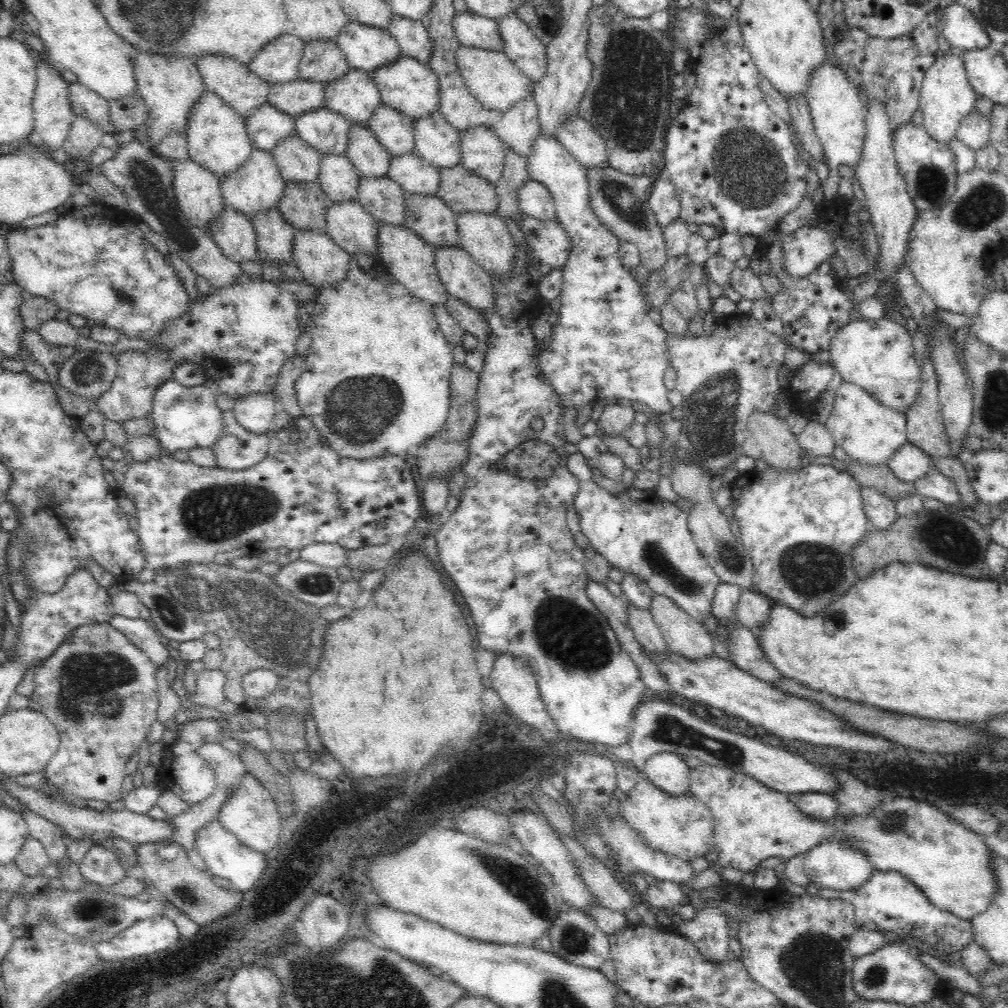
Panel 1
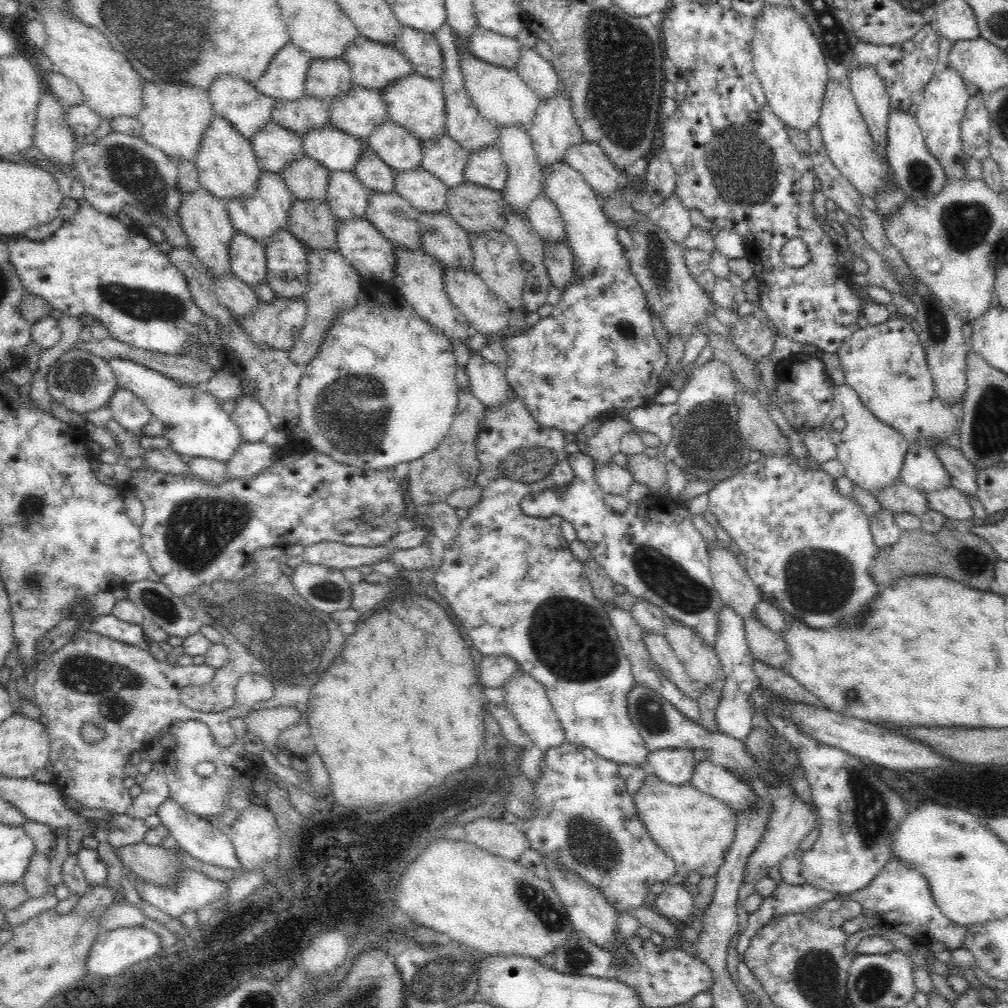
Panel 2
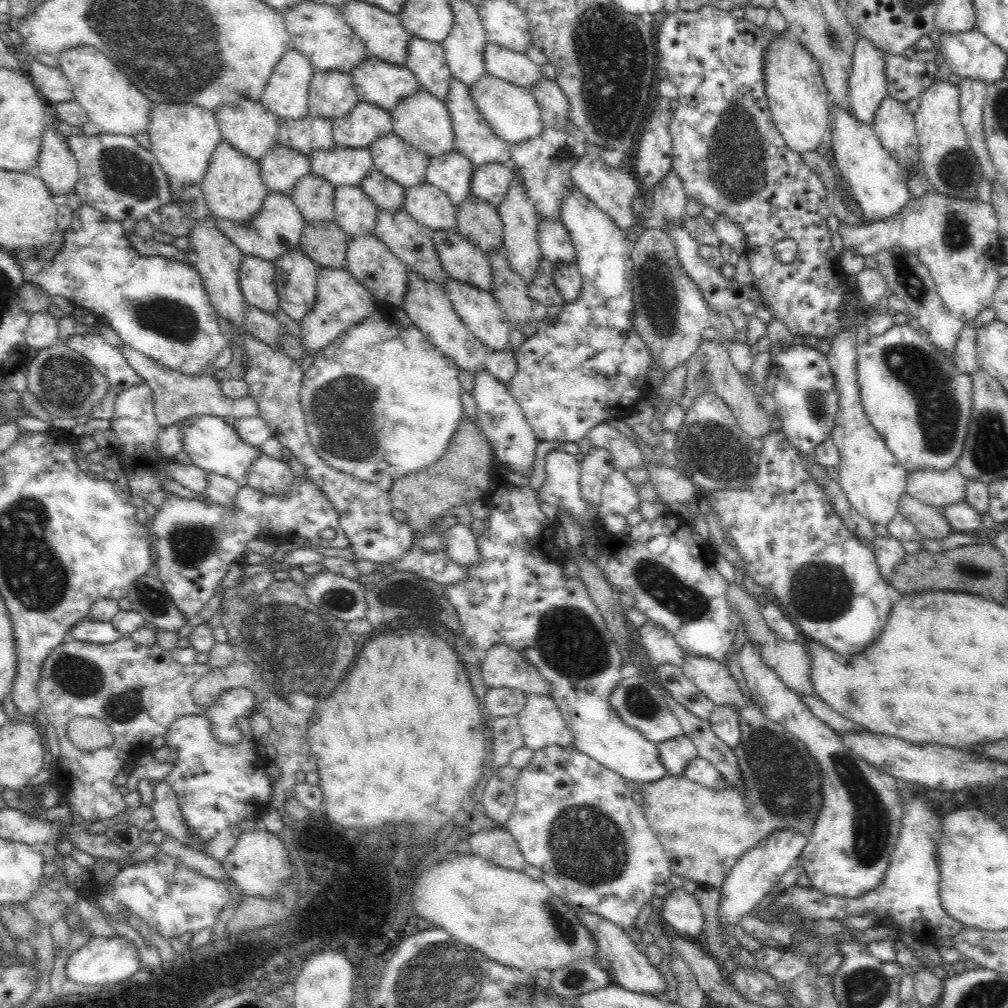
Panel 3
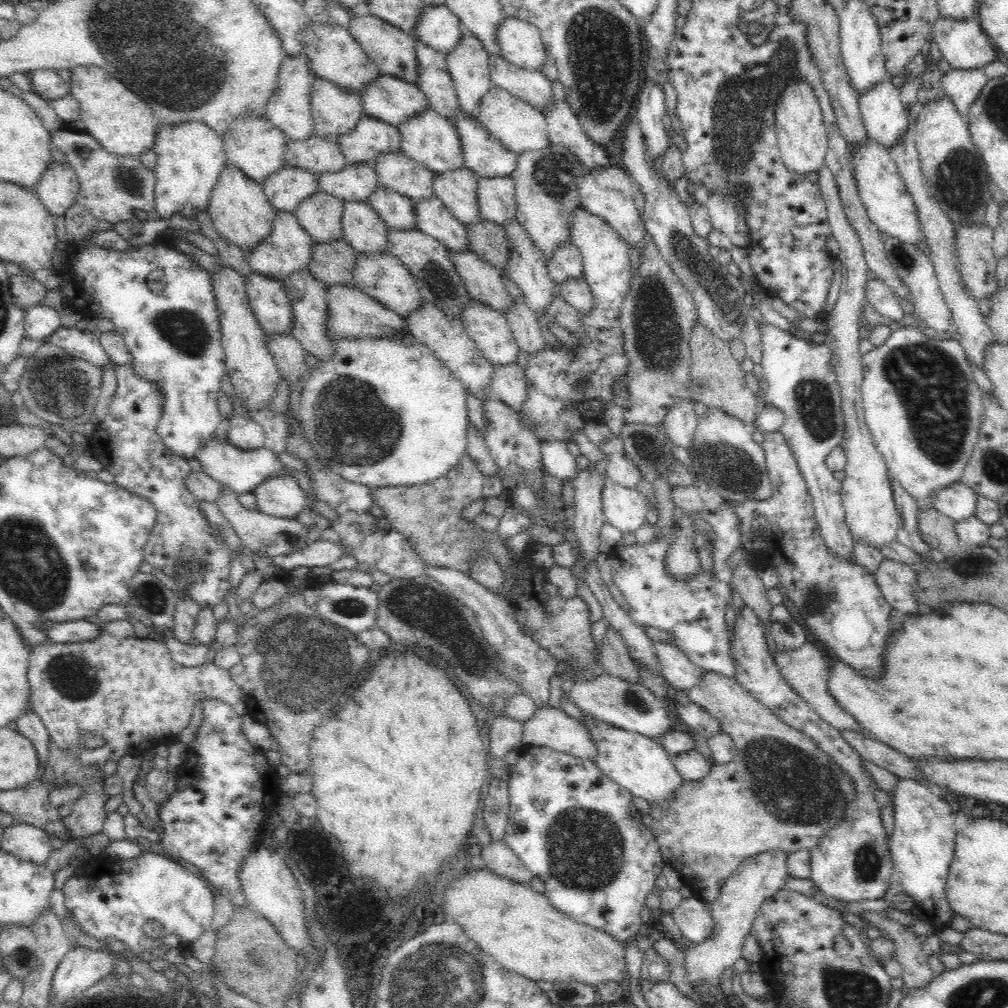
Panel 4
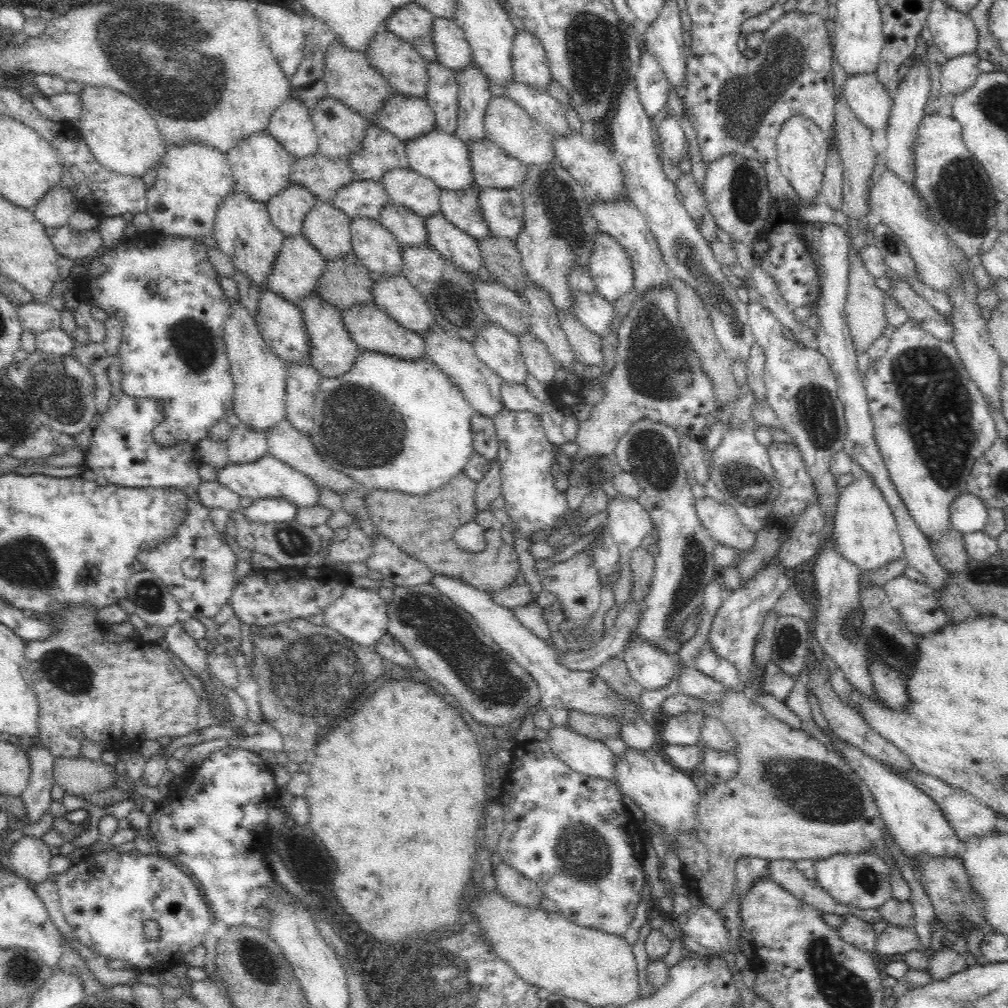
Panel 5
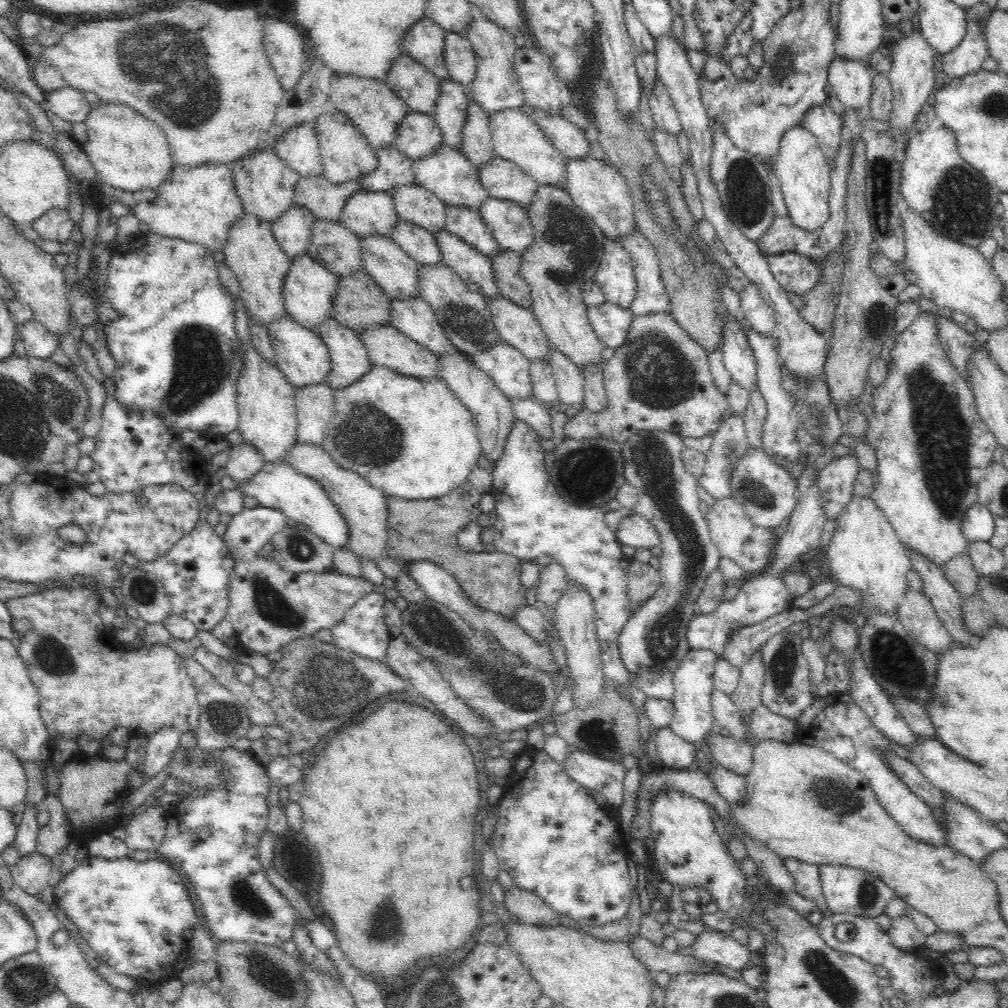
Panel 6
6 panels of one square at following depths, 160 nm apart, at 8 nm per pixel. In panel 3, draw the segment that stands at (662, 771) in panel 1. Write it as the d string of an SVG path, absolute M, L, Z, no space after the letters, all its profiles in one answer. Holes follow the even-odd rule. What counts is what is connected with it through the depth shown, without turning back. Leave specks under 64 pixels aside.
M684 734L659 742L657 747L668 775L682 775L684 766L697 756L696 745Z

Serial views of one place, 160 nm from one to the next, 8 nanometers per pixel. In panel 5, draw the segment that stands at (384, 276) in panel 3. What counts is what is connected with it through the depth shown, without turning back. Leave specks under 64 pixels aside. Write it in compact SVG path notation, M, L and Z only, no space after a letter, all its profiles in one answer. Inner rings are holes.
M403 274L373 278L371 291L377 308L392 317L400 326L424 338L436 322L416 287Z

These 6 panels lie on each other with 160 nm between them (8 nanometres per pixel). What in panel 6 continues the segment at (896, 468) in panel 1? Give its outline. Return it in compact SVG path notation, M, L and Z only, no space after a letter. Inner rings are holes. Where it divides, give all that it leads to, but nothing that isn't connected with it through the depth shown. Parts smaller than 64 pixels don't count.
M974 504L962 518L962 535L968 542L990 542L994 536L994 516L982 504Z

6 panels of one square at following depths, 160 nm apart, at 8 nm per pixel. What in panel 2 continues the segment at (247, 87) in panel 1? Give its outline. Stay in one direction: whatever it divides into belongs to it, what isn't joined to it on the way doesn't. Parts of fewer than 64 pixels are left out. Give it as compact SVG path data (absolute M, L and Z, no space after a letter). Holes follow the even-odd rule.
M220 76L210 86L209 100L214 115L224 117L232 127L251 142L251 138L271 121L275 101L268 96L263 96L248 81L234 76Z

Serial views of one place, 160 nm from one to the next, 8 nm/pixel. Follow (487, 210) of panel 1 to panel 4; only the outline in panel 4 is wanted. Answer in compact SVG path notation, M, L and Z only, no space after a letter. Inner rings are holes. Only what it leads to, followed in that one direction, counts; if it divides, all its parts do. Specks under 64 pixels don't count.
M486 220L468 225L466 230L469 250L502 271L510 256L505 230Z

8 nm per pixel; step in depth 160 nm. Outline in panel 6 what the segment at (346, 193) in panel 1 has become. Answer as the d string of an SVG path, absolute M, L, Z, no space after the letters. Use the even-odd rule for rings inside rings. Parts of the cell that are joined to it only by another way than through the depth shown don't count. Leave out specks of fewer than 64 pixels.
M370 235L359 239L359 243L362 251L364 270L392 300L420 297L419 266L391 237Z

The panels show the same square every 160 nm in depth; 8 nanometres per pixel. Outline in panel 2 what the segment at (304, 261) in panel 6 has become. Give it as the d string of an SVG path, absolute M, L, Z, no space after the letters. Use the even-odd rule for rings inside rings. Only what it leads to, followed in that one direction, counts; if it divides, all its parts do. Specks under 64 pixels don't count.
M264 172L258 180L257 191L251 197L242 198L242 200L232 199L225 205L234 232L244 233L258 243L266 244L276 236L279 230L287 228L295 199L281 175Z

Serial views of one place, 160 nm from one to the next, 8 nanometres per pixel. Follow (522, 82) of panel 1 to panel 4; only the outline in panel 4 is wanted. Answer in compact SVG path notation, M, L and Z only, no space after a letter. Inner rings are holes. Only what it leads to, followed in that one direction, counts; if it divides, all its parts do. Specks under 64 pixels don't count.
M493 87L482 98L478 120L488 129L492 138L500 141L504 148L518 155L546 148L551 143L547 133L547 122L542 112L502 88Z

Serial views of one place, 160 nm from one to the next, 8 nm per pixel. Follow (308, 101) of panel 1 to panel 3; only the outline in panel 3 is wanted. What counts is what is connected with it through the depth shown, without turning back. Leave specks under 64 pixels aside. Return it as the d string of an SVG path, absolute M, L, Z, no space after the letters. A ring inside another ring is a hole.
M309 114L300 120L280 120L278 142L306 156L314 151L335 149L333 121Z

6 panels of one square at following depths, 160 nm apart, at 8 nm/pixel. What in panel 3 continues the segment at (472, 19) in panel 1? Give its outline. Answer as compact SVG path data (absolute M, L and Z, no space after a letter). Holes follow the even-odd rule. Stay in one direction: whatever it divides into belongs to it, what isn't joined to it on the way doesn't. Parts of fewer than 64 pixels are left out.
M490 42L484 48L484 61L487 74L506 80L528 92L538 86L537 82L543 76L541 66L531 62L524 54Z

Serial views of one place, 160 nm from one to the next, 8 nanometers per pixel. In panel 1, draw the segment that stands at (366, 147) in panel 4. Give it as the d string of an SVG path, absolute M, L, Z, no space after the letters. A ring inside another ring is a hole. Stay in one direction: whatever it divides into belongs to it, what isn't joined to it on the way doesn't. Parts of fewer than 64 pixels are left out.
M352 70L337 81L328 83L324 88L324 105L327 110L336 112L348 121L348 124L368 126L370 117L378 110L381 103L379 89L372 76L360 70Z

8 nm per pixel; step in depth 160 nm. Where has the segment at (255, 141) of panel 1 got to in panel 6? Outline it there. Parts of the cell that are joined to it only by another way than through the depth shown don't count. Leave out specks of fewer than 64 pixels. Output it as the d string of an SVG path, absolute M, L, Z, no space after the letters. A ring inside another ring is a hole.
M294 205L271 226L274 238L290 262L307 252L315 221L308 209Z

